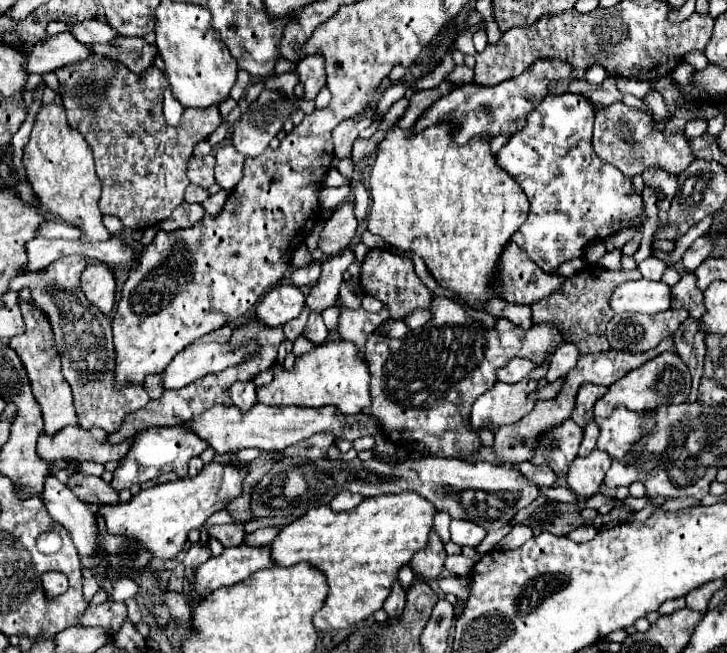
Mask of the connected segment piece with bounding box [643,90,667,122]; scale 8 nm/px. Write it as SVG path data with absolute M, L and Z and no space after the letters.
M649 90L649 92L645 94L643 102L645 102L645 106L653 112L653 116L655 116L659 122L661 122L663 118L667 118L667 106L665 106L665 102L663 102L663 98L661 98L659 92Z

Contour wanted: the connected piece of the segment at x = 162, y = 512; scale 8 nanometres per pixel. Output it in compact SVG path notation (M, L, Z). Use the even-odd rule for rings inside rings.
M209 462L197 476L183 476L173 482L141 490L139 494L131 496L129 502L117 506L101 506L101 516L105 518L107 530L111 534L119 534L127 538L131 546L137 546L137 562L141 566L149 564L153 558L177 558L183 552L187 534L191 530L199 530L211 514L223 510L233 498L241 494L241 486L247 474L247 466Z

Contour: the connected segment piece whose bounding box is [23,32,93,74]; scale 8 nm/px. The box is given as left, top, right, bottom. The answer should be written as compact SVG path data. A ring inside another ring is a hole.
M61 32L37 42L27 54L27 62L23 66L27 72L45 74L57 70L59 66L81 62L89 58L89 54L93 54L89 46L81 46L69 32Z

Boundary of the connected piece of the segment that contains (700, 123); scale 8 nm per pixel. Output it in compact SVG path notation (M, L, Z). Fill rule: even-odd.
M693 118L685 124L685 136L687 138L697 138L697 136L703 136L705 132L707 132L707 120Z

